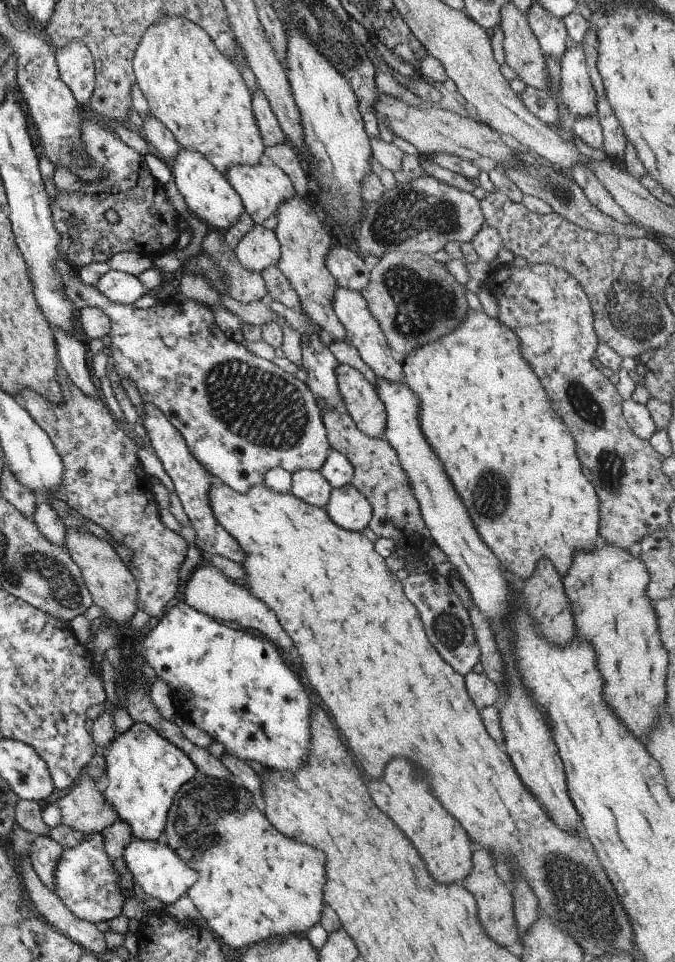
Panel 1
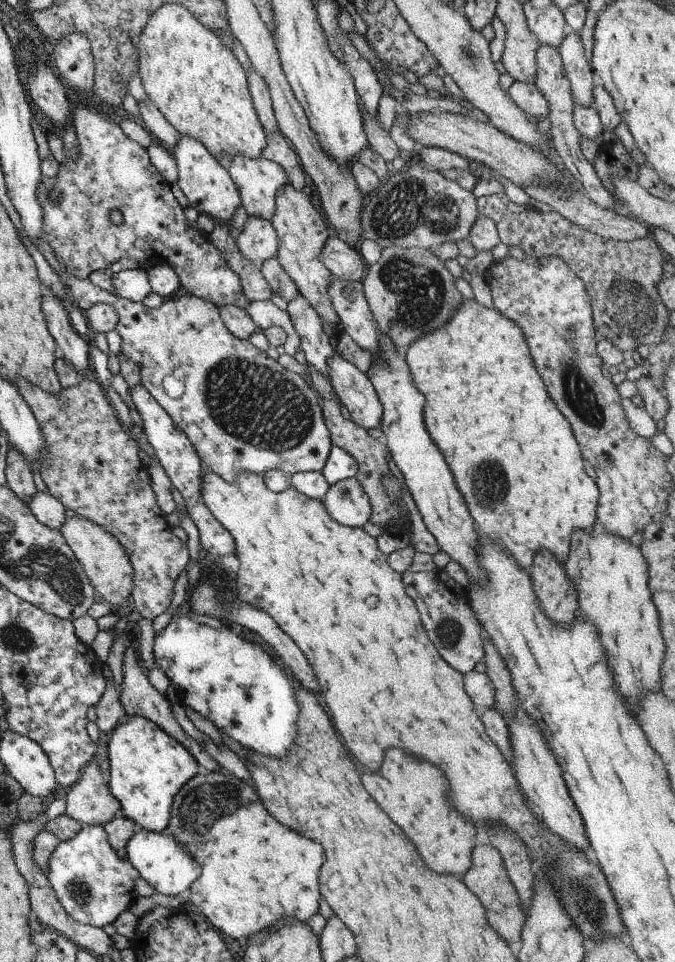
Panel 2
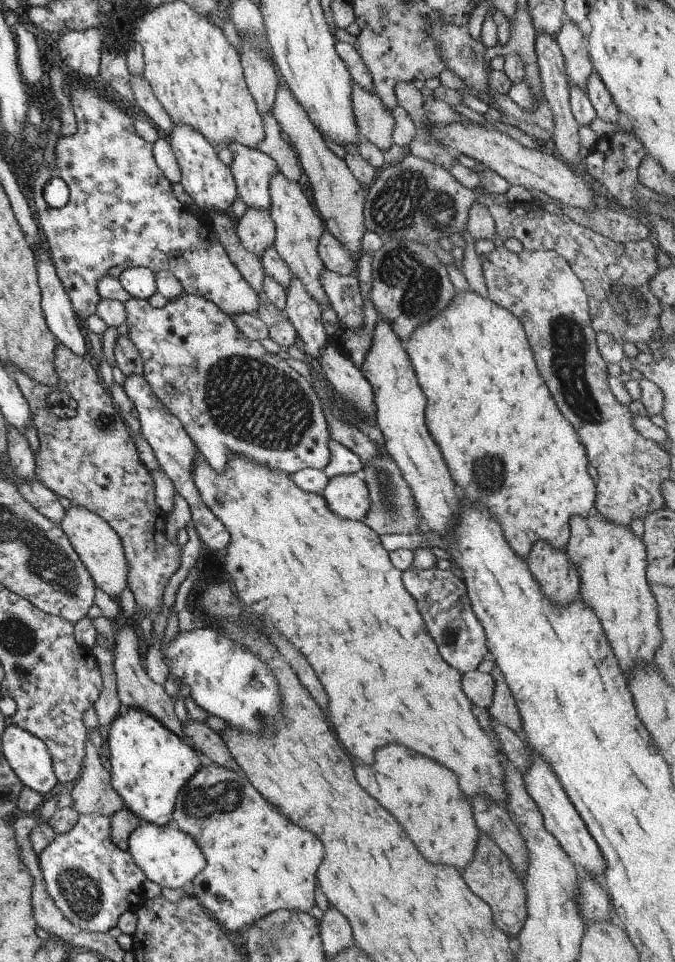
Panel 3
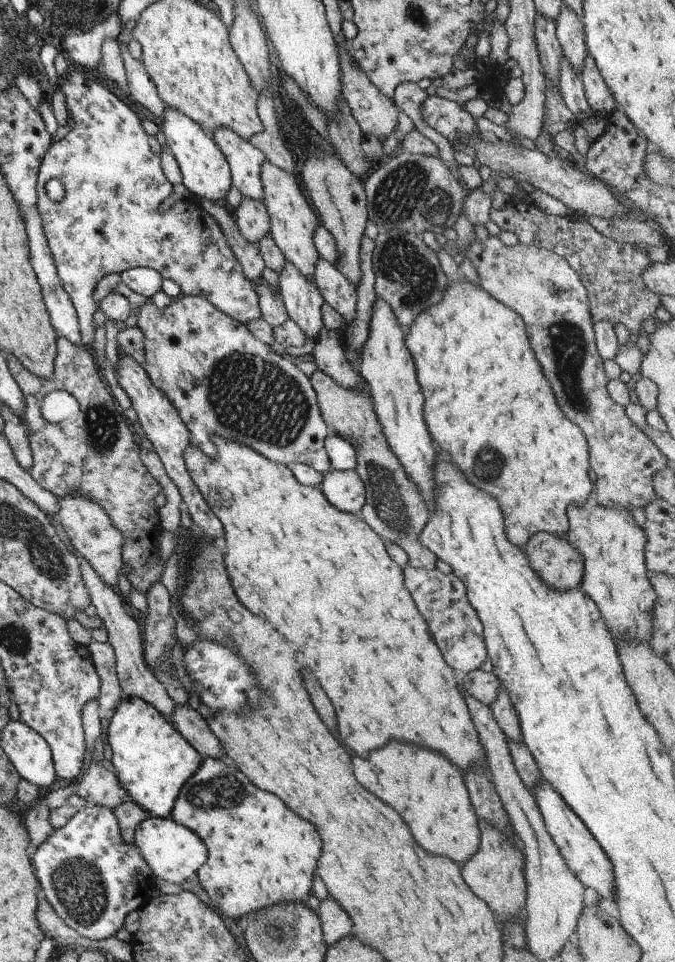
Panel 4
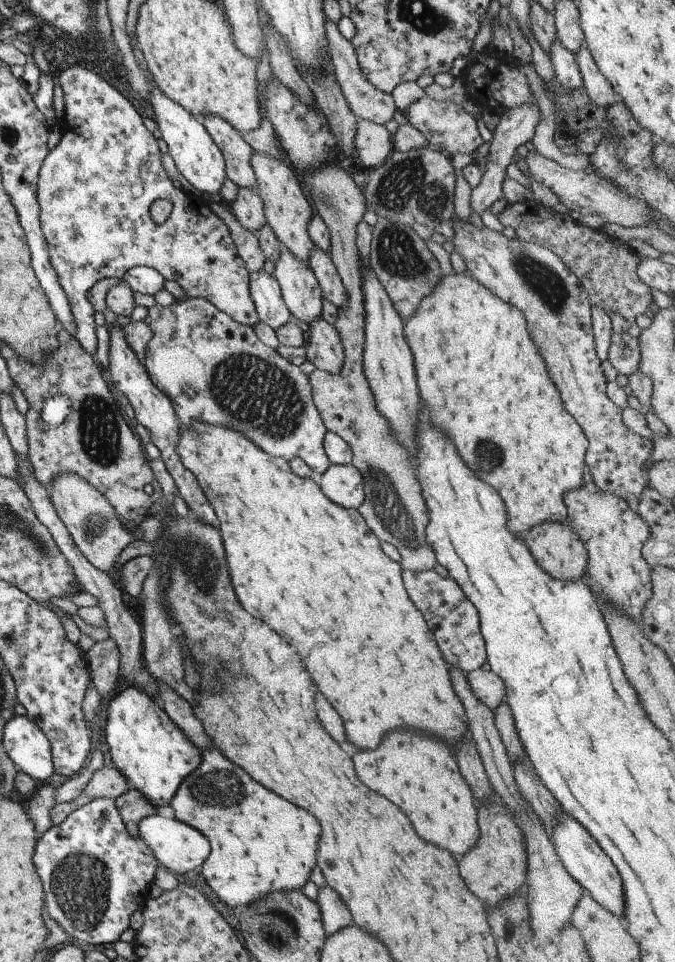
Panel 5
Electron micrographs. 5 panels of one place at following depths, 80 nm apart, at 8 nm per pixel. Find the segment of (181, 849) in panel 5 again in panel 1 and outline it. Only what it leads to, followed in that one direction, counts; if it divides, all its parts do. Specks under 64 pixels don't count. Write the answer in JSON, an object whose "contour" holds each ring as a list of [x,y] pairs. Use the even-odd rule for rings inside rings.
{"contour":[[[131,838],[125,845],[123,858],[127,870],[131,873],[132,880],[135,880],[145,896],[156,898],[163,904],[174,903],[186,890],[197,880],[198,874],[185,864],[170,846],[159,841],[146,841],[145,839]]]}

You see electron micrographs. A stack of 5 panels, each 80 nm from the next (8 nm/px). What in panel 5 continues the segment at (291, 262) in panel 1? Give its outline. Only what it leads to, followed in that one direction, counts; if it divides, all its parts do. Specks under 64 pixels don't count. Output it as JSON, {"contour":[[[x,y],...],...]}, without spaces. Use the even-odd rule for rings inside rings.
{"contour":[[[261,151],[251,154],[249,164],[256,182],[255,190],[263,203],[266,224],[271,227],[285,250],[291,251],[300,261],[306,263],[309,249],[313,246],[306,231],[308,220],[312,217],[311,206],[303,196],[291,166],[284,159],[273,158]]]}

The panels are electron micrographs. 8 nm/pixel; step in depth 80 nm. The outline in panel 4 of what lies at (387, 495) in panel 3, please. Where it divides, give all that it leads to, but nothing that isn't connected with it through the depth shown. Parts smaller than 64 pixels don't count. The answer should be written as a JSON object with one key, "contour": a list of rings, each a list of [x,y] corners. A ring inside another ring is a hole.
{"contour":[[[315,369],[309,380],[316,394],[316,405],[330,433],[343,437],[354,448],[356,465],[354,471],[363,483],[365,502],[359,516],[382,540],[397,544],[407,555],[407,566],[433,570],[437,557],[418,541],[418,536],[427,524],[430,512],[418,488],[404,471],[395,453],[388,447],[380,422],[370,401],[370,391],[365,381],[354,389],[339,386],[321,370]]]}

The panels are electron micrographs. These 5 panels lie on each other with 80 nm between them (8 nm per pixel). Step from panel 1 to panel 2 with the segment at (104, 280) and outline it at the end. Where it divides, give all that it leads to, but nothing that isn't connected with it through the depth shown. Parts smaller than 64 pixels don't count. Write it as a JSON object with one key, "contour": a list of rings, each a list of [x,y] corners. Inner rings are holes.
{"contour":[[[139,268],[111,274],[110,282],[117,298],[125,298],[131,302],[140,302],[152,292],[145,271]]]}

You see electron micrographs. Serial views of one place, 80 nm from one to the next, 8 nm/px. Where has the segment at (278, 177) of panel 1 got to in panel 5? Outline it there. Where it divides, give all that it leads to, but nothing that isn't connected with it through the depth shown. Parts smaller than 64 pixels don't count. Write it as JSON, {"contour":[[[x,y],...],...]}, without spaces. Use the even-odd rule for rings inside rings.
{"contour":[[[205,113],[198,119],[222,154],[226,177],[238,188],[255,189],[256,182],[249,164],[249,157],[254,150],[245,144],[239,132],[220,116]]]}

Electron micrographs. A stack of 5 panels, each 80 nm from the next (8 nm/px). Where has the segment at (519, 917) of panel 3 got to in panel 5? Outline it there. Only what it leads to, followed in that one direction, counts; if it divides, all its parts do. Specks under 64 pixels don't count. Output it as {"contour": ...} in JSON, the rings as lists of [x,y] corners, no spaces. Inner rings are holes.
{"contour":[[[493,791],[491,799],[485,797],[476,805],[478,824],[477,842],[469,848],[457,862],[459,874],[481,902],[495,906],[505,894],[519,893],[526,882],[526,846],[524,836],[514,819],[514,814],[500,802],[499,796]]]}

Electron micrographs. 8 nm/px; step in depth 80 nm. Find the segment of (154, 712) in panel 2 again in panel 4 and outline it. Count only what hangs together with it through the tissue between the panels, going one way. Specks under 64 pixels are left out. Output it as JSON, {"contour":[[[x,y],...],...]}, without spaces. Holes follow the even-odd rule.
{"contour":[[[66,540],[66,547],[68,549],[71,548],[70,551],[73,553],[73,556],[78,558],[82,581],[88,590],[90,604],[93,605],[96,615],[102,621],[108,636],[108,643],[113,647],[115,655],[114,669],[119,681],[120,693],[123,698],[139,697],[141,700],[147,701],[149,705],[153,706],[157,712],[160,712],[171,722],[174,702],[169,698],[165,687],[154,677],[154,674],[144,663],[141,634],[139,634],[139,630],[137,629],[137,622],[125,612],[126,602],[124,598],[118,593],[116,588],[104,585],[94,571],[94,568],[91,568],[89,563],[82,556],[79,556],[78,552],[70,546],[69,540]]]}

